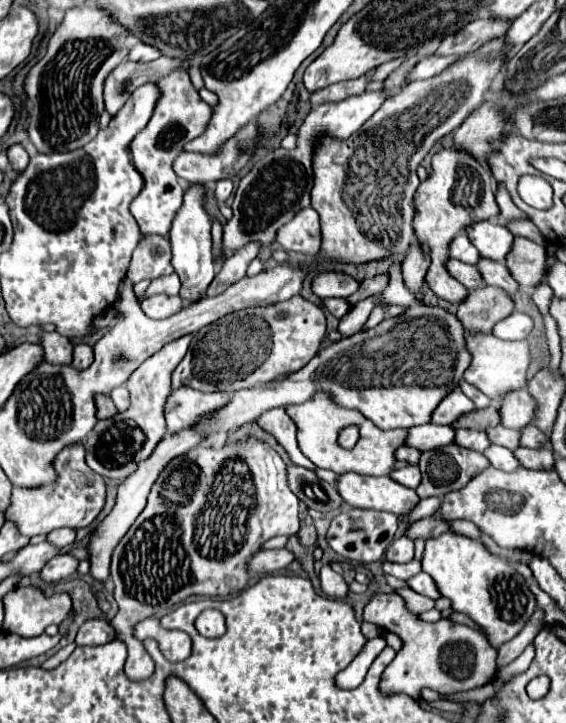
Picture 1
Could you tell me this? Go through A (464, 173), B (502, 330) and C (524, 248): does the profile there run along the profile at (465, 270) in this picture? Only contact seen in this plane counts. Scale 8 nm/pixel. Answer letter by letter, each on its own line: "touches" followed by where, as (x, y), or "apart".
A: touches (454, 277)
B: apart
C: apart

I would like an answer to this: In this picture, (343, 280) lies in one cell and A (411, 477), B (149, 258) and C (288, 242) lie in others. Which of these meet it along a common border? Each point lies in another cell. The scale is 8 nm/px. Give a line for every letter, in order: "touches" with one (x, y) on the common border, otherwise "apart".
A: apart
B: apart
C: apart

